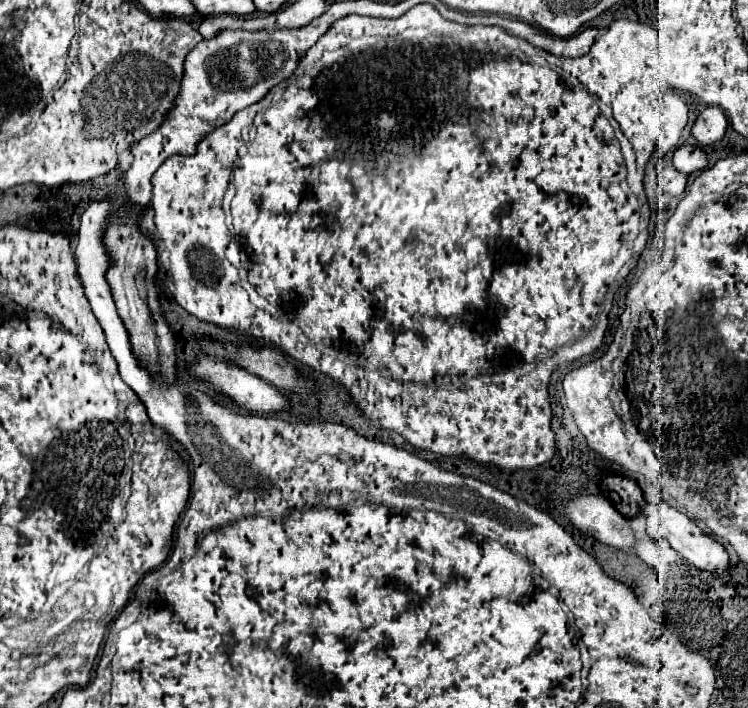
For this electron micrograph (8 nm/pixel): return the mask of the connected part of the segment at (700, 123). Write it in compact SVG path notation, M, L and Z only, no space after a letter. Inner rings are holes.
M709 106L705 110L699 112L693 128L691 128L691 134L693 138L703 144L703 146L709 146L713 142L719 142L723 136L725 136L725 130L727 130L727 116L721 108L715 108L715 106Z

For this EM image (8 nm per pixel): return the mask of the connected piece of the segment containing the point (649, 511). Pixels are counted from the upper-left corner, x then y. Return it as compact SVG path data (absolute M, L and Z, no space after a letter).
M665 502L661 504L643 504L641 506L641 516L645 518L645 532L651 540L659 540L659 538L665 538L675 552L679 552L685 560L689 560L693 566L701 568L701 570L711 570L711 572L721 572L721 574L727 574L729 572L729 558L727 558L727 552L721 544L717 544L711 536L703 534L697 524L687 518L683 512L677 512L675 508L667 506Z

